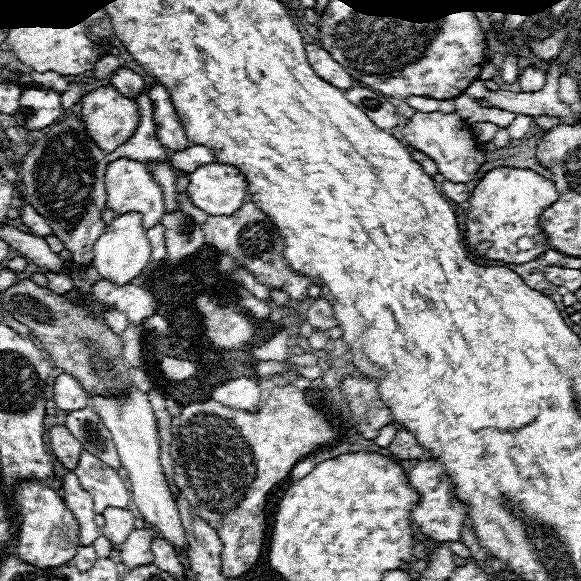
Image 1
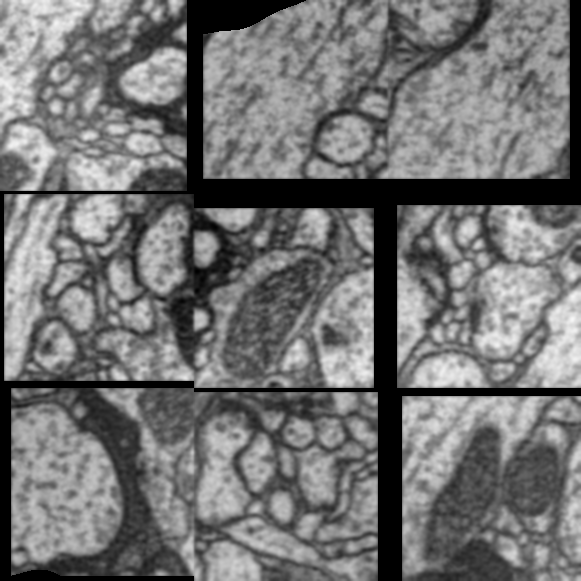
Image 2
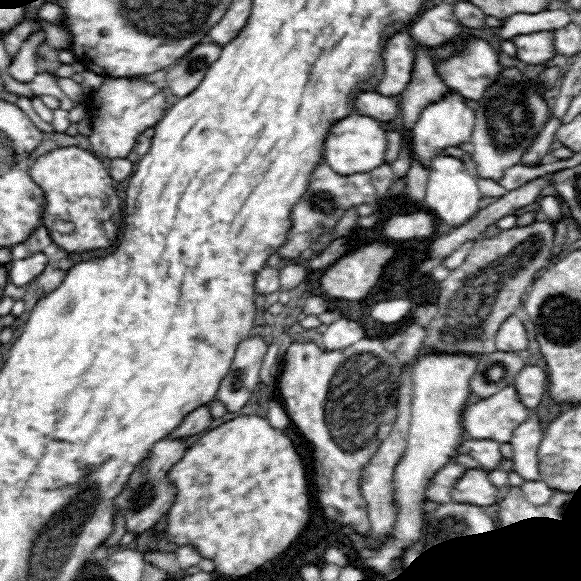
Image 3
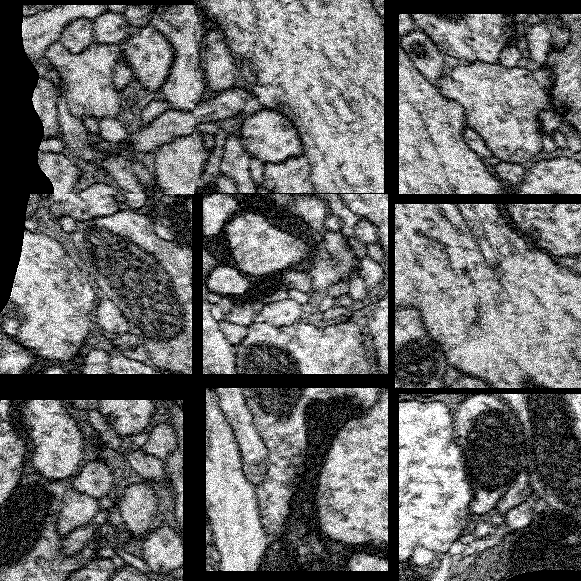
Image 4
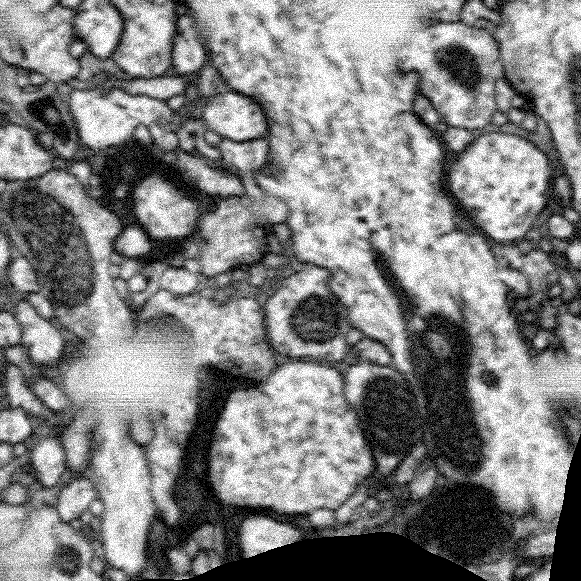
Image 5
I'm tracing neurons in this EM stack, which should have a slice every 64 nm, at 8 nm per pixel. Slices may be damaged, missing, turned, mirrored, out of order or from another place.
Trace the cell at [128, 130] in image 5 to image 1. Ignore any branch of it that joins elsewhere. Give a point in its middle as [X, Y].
[120, 254]

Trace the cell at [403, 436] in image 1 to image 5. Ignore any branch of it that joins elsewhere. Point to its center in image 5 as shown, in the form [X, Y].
[371, 351]

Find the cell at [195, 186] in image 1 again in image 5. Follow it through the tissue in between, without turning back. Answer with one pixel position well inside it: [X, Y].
[234, 116]

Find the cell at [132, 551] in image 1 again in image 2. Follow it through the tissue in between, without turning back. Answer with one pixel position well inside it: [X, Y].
[77, 306]

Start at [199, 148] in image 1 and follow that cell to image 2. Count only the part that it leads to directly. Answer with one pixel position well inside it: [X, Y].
[380, 106]

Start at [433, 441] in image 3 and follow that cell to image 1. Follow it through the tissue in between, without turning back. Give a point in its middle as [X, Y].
[130, 424]

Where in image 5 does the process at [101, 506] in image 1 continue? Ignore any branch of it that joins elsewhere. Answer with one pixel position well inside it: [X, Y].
[44, 346]

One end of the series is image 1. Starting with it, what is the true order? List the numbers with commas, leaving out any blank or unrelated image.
1, 3, 2, 4, 5

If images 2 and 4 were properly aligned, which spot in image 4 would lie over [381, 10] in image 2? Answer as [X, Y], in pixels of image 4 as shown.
[227, 0]

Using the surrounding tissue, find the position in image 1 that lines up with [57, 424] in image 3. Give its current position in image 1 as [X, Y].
[527, 409]

